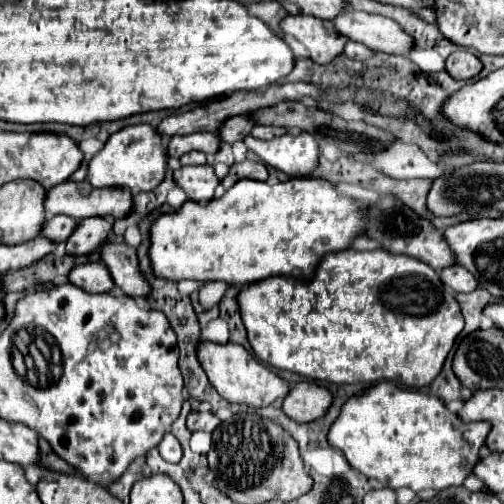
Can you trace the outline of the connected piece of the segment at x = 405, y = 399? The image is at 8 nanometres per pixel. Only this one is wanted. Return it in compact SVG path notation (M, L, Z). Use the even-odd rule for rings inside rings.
M382 381L344 403L340 417L330 427L328 443L338 447L356 471L378 479L384 487L410 487L420 493L422 489L460 487L478 463L490 429L488 421L462 423L436 395Z

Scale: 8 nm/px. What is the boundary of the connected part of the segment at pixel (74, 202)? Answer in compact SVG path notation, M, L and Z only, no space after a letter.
M64 181L60 185L54 185L48 195L46 195L46 213L48 217L54 215L70 215L74 219L88 219L88 217L112 217L112 219L124 219L132 213L134 209L134 201L132 201L132 193L124 187L104 187L104 189L96 189L90 187L88 181L80 181L80 183L72 183L72 181Z

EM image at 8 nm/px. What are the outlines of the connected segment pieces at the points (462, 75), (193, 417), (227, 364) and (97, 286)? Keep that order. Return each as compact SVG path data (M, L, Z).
M458 49L454 51L448 59L446 59L446 71L454 77L454 79L476 79L482 71L482 63L476 55L472 55L466 49Z
M192 411L188 415L188 421L186 421L188 429L190 431L208 431L212 433L218 425L220 425L220 419L214 415L214 413L200 413L200 411Z
M200 341L198 359L200 359L210 383L218 391L218 395L222 399L230 401L230 403L244 403L244 405L252 405L252 407L268 407L274 401L284 399L288 395L288 391L290 391L288 381L284 381L282 377L272 373L266 365L256 361L240 345L234 345L234 343L218 345L218 343Z
M104 263L78 265L70 273L70 283L84 289L86 293L108 293L114 289L114 281Z

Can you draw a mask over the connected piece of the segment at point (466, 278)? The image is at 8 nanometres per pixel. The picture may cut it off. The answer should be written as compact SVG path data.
M462 265L448 267L446 271L440 273L440 279L456 293L472 293L478 287L478 281L474 279L474 275L470 275Z

